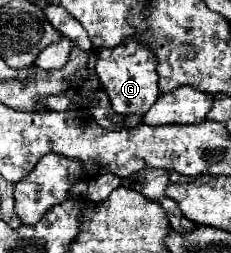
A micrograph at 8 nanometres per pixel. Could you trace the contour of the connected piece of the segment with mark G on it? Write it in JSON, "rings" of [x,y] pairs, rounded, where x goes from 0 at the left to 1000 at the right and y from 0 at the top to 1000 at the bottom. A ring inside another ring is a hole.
{"rings":[[[580,146],[537,162],[511,186],[485,194],[442,194],[424,202],[424,249],[416,249],[416,289],[442,320],[450,360],[476,383],[485,431],[528,455],[589,455],[589,447],[632,447],[675,383],[693,375],[684,352],[684,296],[675,296],[675,241],[658,233],[649,202],[623,194],[615,170],[597,170]]]}

